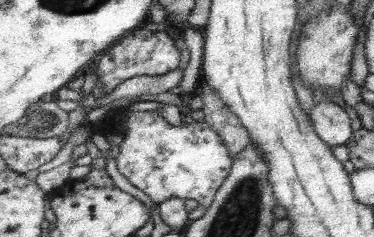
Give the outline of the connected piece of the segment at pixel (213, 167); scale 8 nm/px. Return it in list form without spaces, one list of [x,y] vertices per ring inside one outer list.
[[[114,108],[108,109],[88,129],[97,126],[100,134],[106,136],[115,133],[115,124],[126,124],[116,158],[118,170],[132,185],[147,194],[153,203],[182,197],[184,200],[192,198],[207,208],[213,204],[219,188],[231,175],[235,159],[220,133],[204,120],[179,127],[153,111]]]

